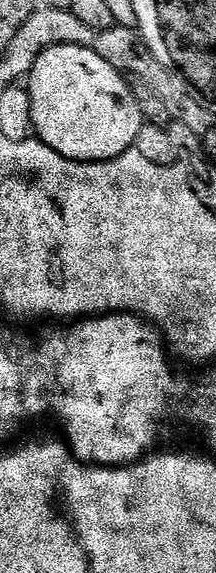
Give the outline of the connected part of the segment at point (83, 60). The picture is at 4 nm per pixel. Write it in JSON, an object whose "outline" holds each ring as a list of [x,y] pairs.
{"outline":[[[57,45],[49,48],[37,57],[25,86],[31,98],[34,134],[49,145],[49,149],[61,153],[61,157],[76,159],[78,163],[103,163],[134,148],[137,133],[141,133],[145,122],[139,102],[131,92],[130,82],[113,69],[109,61],[97,57],[90,46]]]}

